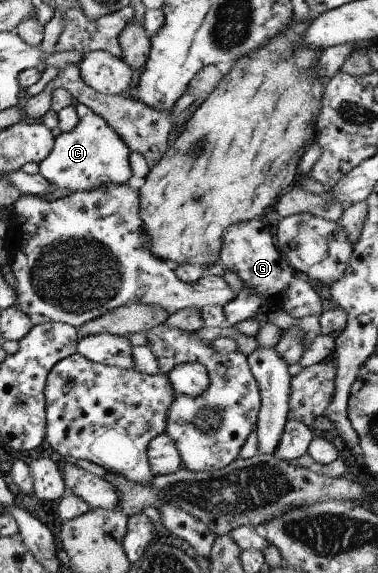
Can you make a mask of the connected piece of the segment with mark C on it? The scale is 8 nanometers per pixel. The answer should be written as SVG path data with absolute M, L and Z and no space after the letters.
M74 103L78 116L76 125L53 139L50 153L37 163L39 174L58 189L86 191L109 183L127 183L131 176L129 149L109 126L108 119L94 113L84 104Z

